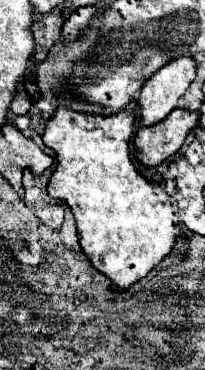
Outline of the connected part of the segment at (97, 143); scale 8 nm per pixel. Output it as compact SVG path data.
M59 108L57 114L47 122L43 142L55 152L57 168L51 174L47 192L51 198L67 204L75 216L77 234L81 250L87 260L105 274L111 282L111 290L125 292L143 276L147 276L165 256L173 252L175 240L179 236L179 226L175 214L171 210L171 202L167 194L161 194L159 188L151 186L133 166L131 162L131 136L135 132L133 110L121 110L115 116L87 116L77 114L65 108Z

